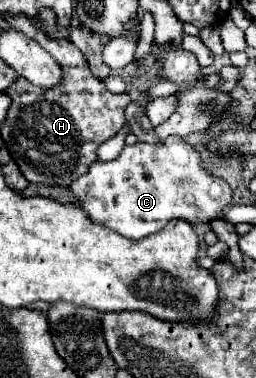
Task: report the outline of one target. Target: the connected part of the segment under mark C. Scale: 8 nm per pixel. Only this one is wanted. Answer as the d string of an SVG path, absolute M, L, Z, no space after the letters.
M169 136L159 146L143 142L125 146L117 158L91 164L87 174L71 184L71 190L93 222L105 224L133 240L159 232L173 218L207 224L223 216L225 206L231 202L229 184L205 172L199 152L179 136Z

